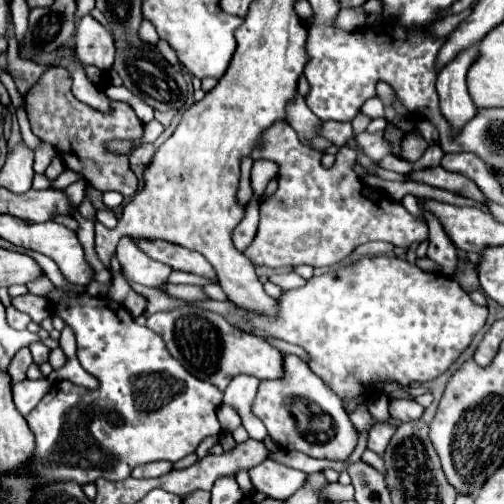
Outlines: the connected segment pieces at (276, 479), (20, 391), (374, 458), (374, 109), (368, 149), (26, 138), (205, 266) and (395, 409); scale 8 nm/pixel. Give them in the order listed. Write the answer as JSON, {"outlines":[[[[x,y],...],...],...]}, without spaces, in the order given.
{"outlines":[[[[266,459],[250,469],[250,479],[256,491],[274,499],[288,499],[304,485],[306,473],[286,467],[274,459]]],[[[36,379],[36,381],[22,381],[16,383],[12,388],[13,401],[18,411],[23,415],[27,415],[28,411],[48,393],[50,389],[50,381],[44,379]]],[[[364,451],[364,455],[362,455],[362,461],[364,463],[368,463],[370,467],[374,467],[378,473],[382,473],[384,475],[384,459],[380,457],[380,455],[376,455],[374,451]]],[[[372,97],[368,99],[364,105],[362,105],[362,113],[370,119],[378,119],[378,117],[384,117],[384,105],[378,97]]],[[[360,133],[356,137],[358,145],[362,147],[362,151],[366,155],[370,155],[370,158],[374,158],[375,162],[378,164],[378,161],[390,153],[390,149],[386,147],[386,141],[382,139],[382,133]]],[[[18,107],[18,109],[16,109],[16,115],[24,143],[27,147],[34,150],[39,146],[40,139],[33,134],[25,109]]],[[[136,241],[152,259],[162,261],[178,271],[188,271],[206,279],[216,279],[214,267],[196,251],[166,243],[166,241]]],[[[392,399],[390,401],[390,415],[400,421],[420,419],[424,413],[424,407],[412,399]]]]}

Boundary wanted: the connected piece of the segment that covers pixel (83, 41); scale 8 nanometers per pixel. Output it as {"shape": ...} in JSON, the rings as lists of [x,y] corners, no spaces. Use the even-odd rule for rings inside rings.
{"shape":[[[92,15],[80,19],[76,29],[76,55],[84,65],[100,67],[108,71],[114,63],[114,39],[104,25],[100,25]]]}

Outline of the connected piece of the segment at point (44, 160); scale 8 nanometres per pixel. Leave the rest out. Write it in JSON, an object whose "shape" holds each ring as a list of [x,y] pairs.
{"shape":[[[42,143],[42,147],[36,149],[34,153],[36,153],[36,155],[34,155],[34,171],[36,171],[36,173],[44,173],[46,167],[50,165],[52,157],[56,155],[56,151],[54,151],[54,147],[52,147],[50,143]]]}

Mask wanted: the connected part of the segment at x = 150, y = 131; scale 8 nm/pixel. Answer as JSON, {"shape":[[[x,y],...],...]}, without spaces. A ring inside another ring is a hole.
{"shape":[[[152,119],[150,123],[144,125],[144,137],[142,137],[140,145],[142,145],[142,143],[154,143],[154,141],[160,137],[162,131],[164,131],[164,127],[162,127],[156,119]]]}

